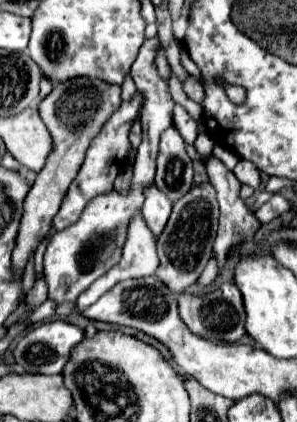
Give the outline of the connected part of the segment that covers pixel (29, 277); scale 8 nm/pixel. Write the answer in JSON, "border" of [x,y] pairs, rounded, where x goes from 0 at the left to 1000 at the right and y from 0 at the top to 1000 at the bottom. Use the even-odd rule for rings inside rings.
{"border":[[[108,600],[98,609],[84,645],[74,661],[77,673],[77,692],[91,697],[94,685],[104,685],[118,671],[118,642],[114,642],[114,604],[118,600]]]}

